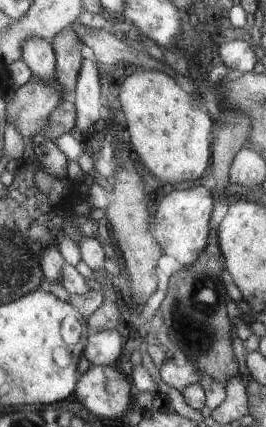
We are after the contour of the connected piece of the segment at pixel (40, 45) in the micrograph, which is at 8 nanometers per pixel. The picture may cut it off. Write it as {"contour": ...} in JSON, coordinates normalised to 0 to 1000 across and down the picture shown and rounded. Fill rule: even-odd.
{"contour":[[[113,89],[90,103],[86,138],[105,145],[105,155],[132,169],[135,183],[207,194],[214,133],[195,94]]]}

